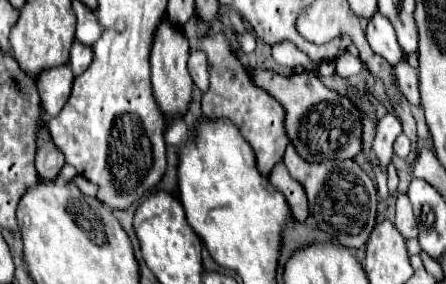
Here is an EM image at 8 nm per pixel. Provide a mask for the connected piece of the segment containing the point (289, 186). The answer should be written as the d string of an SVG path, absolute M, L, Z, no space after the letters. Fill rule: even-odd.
M269 179L269 181L277 191L285 195L293 217L297 221L305 221L309 215L309 209L307 209L307 195L305 195L303 185L297 183L295 179Z

